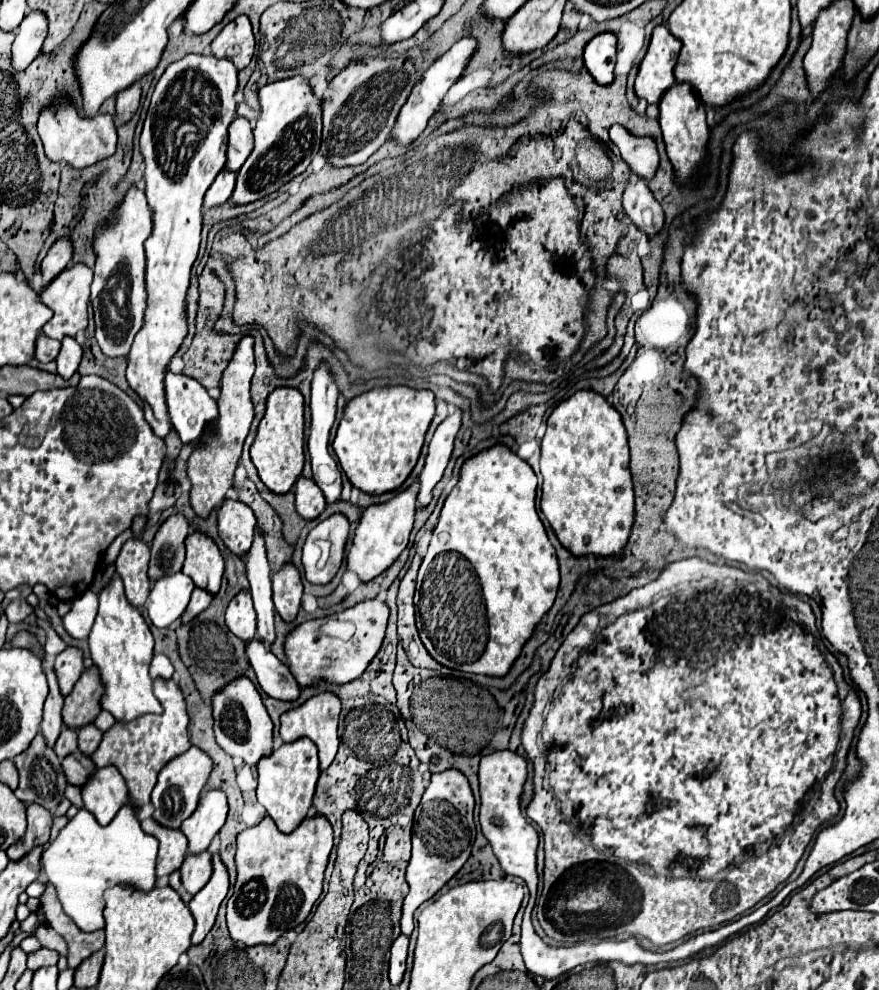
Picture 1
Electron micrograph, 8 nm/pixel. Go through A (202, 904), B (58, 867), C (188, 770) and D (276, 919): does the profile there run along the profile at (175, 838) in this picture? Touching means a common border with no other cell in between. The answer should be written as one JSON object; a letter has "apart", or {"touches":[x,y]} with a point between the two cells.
{"A":"apart","B":{"touches":[158,845]},"C":{"touches":[163,825]},"D":"apart"}

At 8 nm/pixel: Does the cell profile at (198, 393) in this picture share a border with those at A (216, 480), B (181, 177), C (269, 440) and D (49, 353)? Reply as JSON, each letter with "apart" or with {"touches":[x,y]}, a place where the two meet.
{"A":{"touches":[217,412]},"B":{"touches":[165,399]},"C":"apart","D":"apart"}

